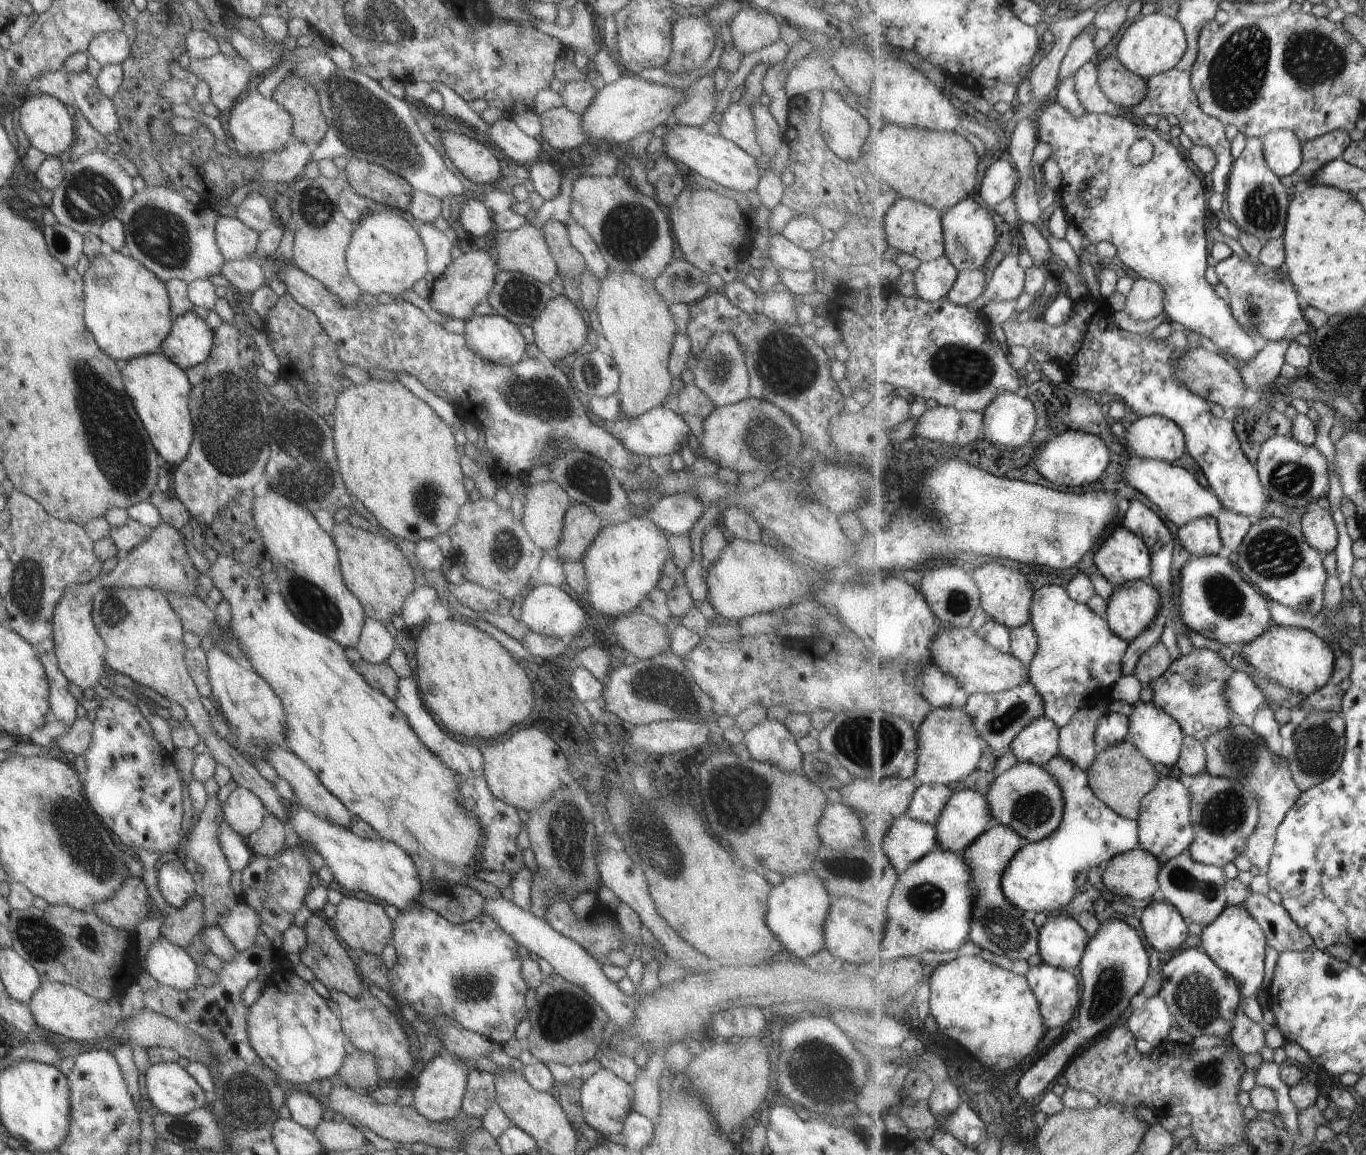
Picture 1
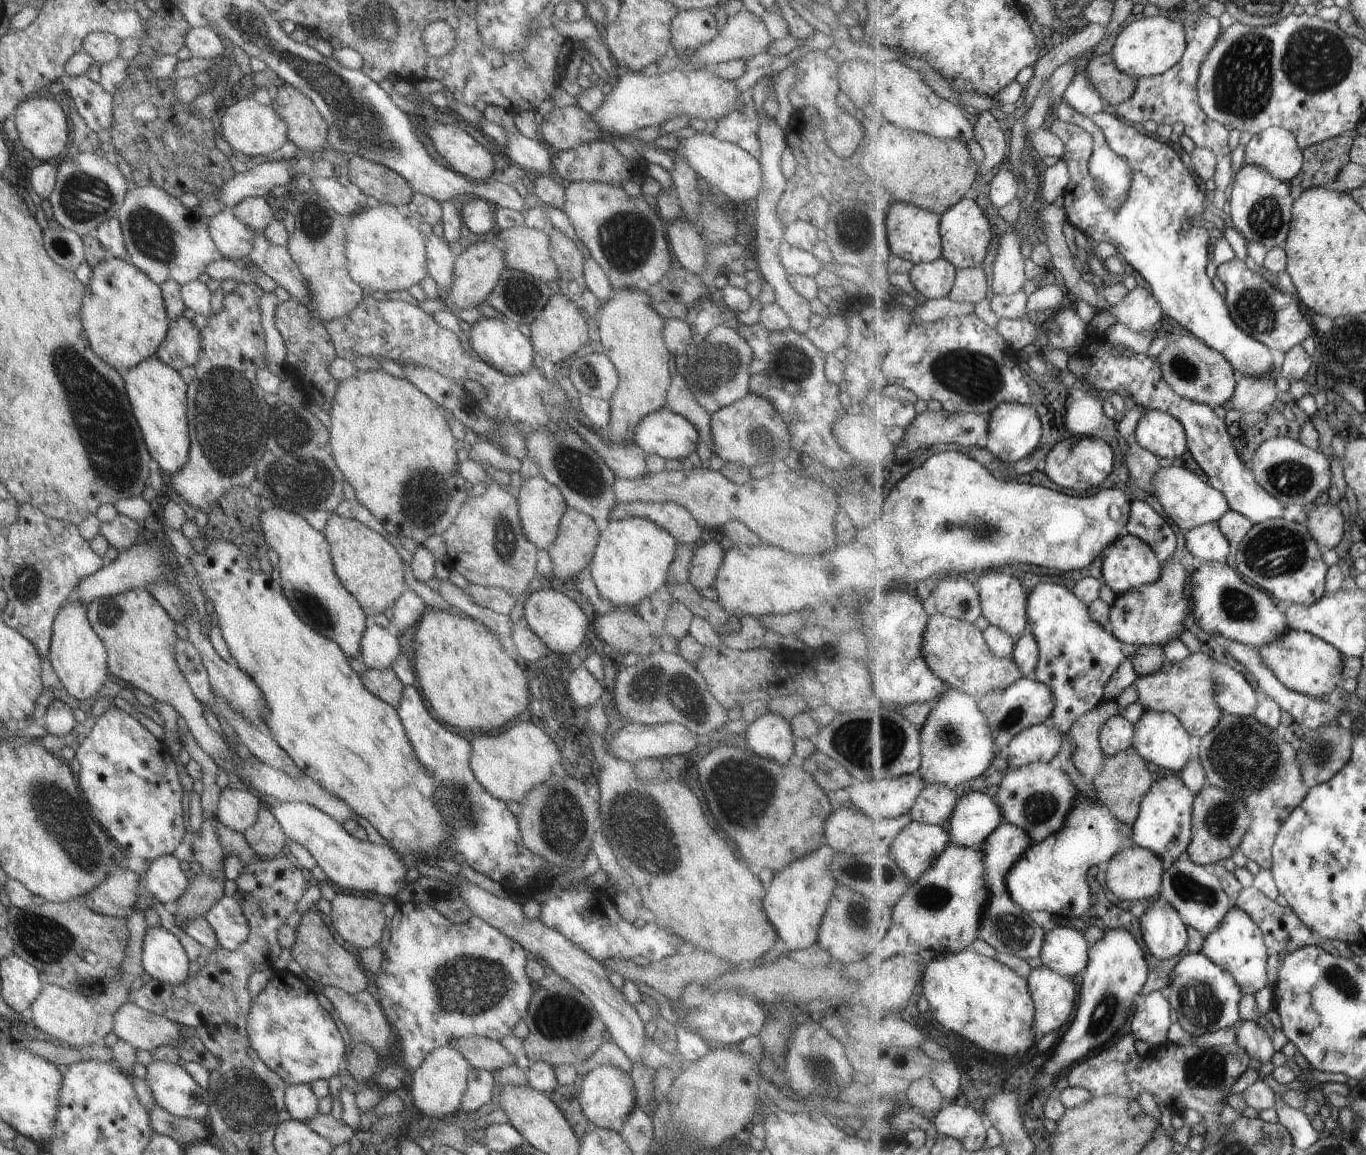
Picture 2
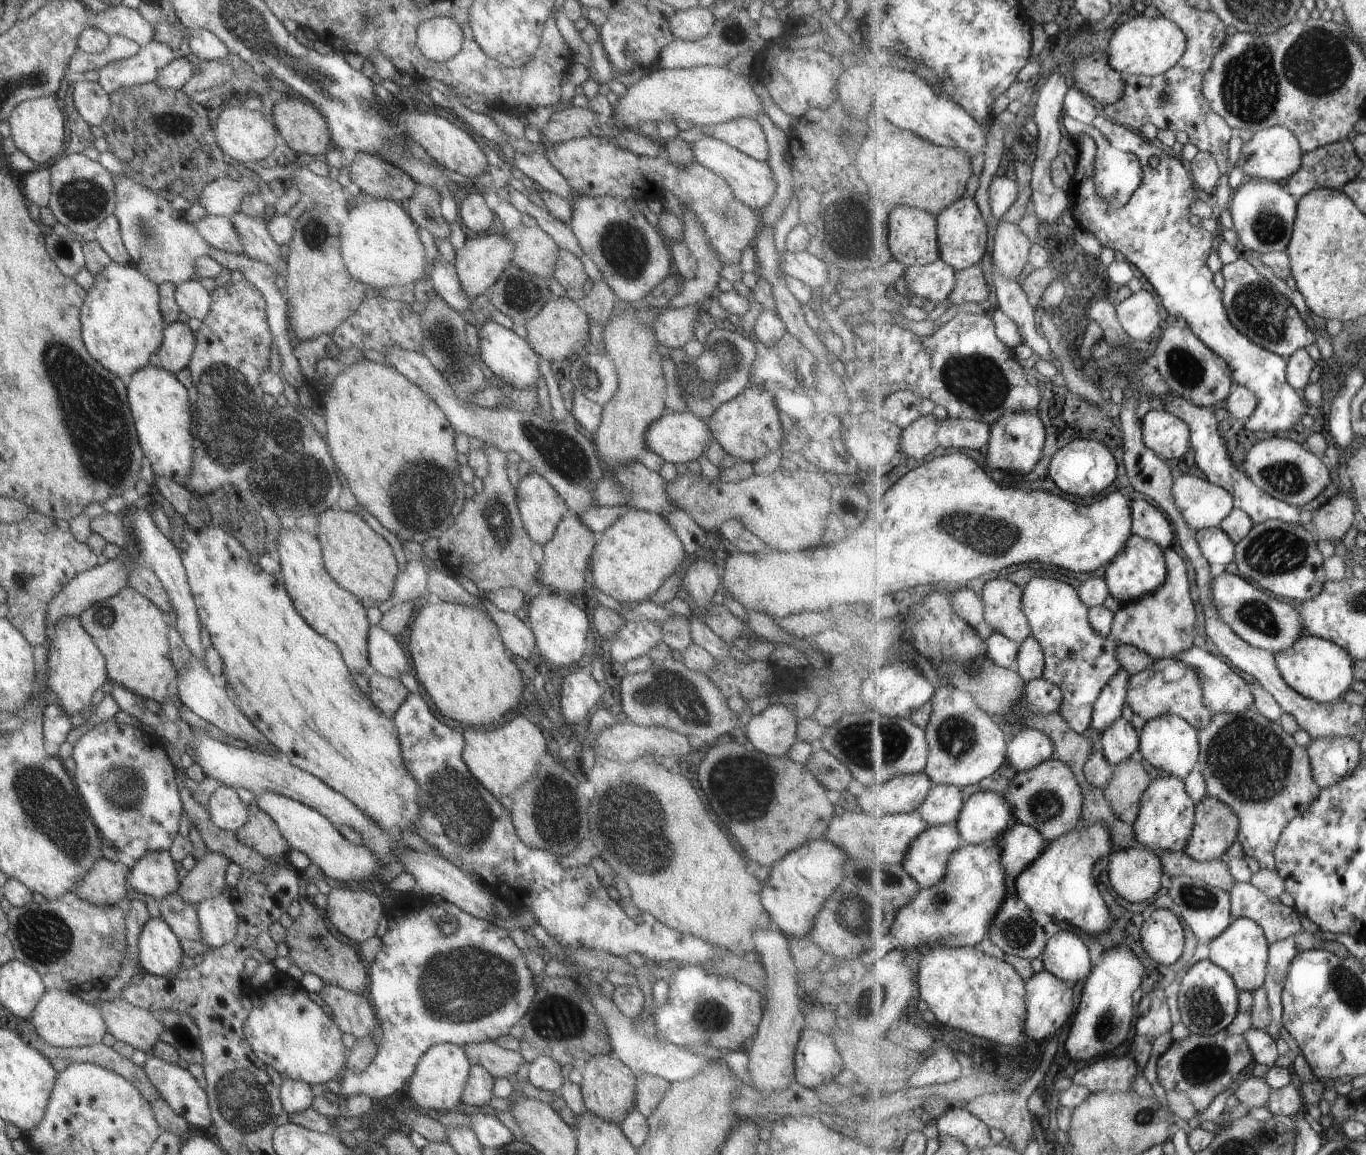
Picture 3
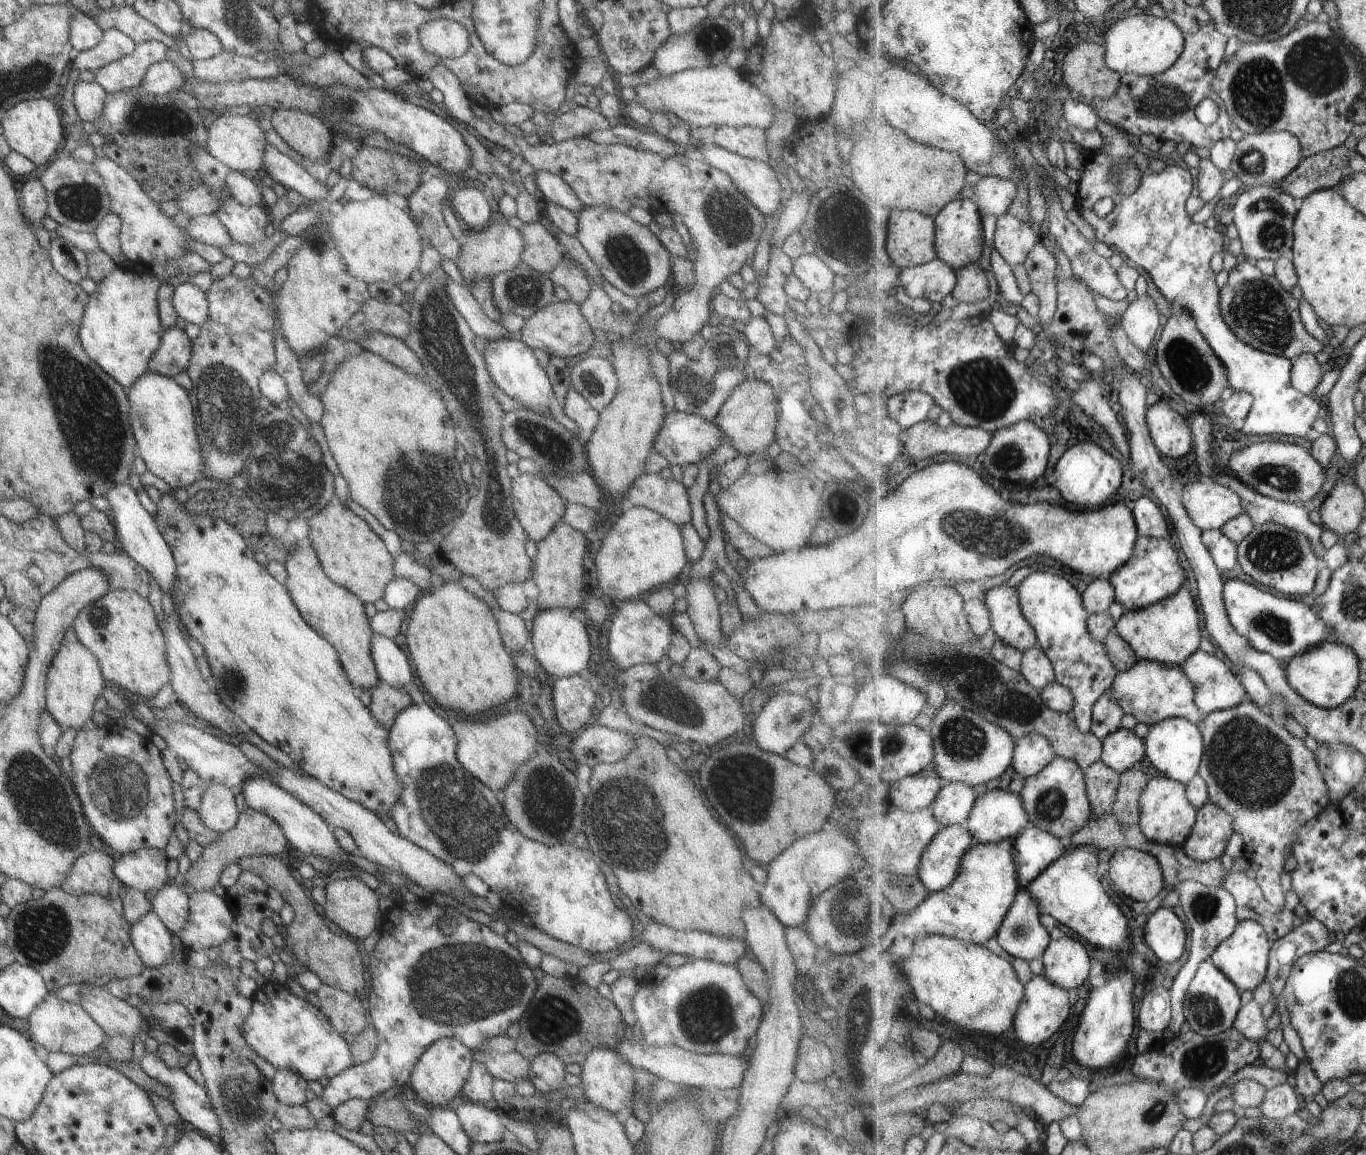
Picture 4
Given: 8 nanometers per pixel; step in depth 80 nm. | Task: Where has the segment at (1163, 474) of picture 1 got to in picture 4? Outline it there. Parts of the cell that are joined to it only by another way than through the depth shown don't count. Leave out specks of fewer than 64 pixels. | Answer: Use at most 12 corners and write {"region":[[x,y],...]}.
{"region":[[1202,476],[1181,487],[1183,505],[1203,531],[1247,514],[1241,494]]}

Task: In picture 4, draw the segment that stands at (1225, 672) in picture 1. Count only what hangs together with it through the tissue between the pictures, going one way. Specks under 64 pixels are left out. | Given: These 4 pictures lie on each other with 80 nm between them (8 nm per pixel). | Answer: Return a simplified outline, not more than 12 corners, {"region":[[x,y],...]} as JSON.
{"region":[[1140,660],[1121,670],[1113,698],[1138,723],[1200,725],[1182,666]]}

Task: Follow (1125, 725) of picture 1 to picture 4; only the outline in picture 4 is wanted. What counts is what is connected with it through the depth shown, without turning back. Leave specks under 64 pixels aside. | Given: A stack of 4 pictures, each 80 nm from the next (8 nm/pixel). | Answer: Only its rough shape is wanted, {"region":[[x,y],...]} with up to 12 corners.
{"region":[[1122,727],[1102,742],[1103,764],[1119,773],[1146,756],[1144,739]]}

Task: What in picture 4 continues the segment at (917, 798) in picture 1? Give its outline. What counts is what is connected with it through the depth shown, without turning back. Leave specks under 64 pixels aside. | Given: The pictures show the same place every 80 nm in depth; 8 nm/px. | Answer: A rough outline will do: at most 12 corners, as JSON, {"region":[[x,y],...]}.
{"region":[[950,782],[932,808],[944,828],[967,824],[981,798]]}

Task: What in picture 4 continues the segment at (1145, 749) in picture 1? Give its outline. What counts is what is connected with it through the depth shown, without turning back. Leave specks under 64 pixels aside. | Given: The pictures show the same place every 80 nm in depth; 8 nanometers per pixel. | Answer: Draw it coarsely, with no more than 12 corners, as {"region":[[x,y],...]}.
{"region":[[1169,718],[1151,727],[1147,758],[1185,785],[1205,756],[1199,725]]}

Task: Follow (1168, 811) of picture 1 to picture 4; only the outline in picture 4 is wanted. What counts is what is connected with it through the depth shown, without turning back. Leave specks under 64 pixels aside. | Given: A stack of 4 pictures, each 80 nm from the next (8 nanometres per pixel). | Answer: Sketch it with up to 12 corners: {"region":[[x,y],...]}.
{"region":[[1153,778],[1140,798],[1149,840],[1183,845],[1200,813],[1188,787]]}

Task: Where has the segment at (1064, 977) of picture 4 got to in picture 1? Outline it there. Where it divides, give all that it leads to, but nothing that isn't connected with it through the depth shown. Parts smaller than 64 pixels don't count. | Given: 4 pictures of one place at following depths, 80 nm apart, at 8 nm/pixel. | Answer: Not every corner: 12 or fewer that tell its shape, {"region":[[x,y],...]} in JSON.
{"region":[[1069,916],[1040,927],[1040,956],[1048,965],[1080,966],[1090,941]]}

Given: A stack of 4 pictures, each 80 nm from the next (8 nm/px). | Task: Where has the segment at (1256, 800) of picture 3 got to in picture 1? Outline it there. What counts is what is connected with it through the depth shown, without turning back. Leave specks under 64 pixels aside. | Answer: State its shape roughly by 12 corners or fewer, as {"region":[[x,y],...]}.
{"region":[[1235,720],[1208,738],[1207,771],[1244,778],[1260,800],[1246,855],[1265,874],[1303,791]]}

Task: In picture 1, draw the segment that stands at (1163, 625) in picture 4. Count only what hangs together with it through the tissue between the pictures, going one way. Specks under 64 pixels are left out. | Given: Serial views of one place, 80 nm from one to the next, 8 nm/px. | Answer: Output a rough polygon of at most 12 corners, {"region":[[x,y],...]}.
{"region":[[1149,580],[1116,586],[1105,617],[1130,643],[1158,615]]}

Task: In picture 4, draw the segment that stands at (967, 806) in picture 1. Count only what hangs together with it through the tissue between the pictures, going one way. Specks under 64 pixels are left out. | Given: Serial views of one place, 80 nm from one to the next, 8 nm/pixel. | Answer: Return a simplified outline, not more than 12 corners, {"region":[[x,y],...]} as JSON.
{"region":[[993,789],[966,826],[982,844],[1034,826],[1019,794]]}

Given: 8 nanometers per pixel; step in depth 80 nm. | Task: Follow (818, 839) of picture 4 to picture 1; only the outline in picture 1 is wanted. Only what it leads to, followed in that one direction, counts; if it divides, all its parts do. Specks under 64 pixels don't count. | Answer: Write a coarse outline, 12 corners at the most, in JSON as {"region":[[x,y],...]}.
{"region":[[810,870],[769,889],[765,922],[784,955],[824,948],[830,901]]}

